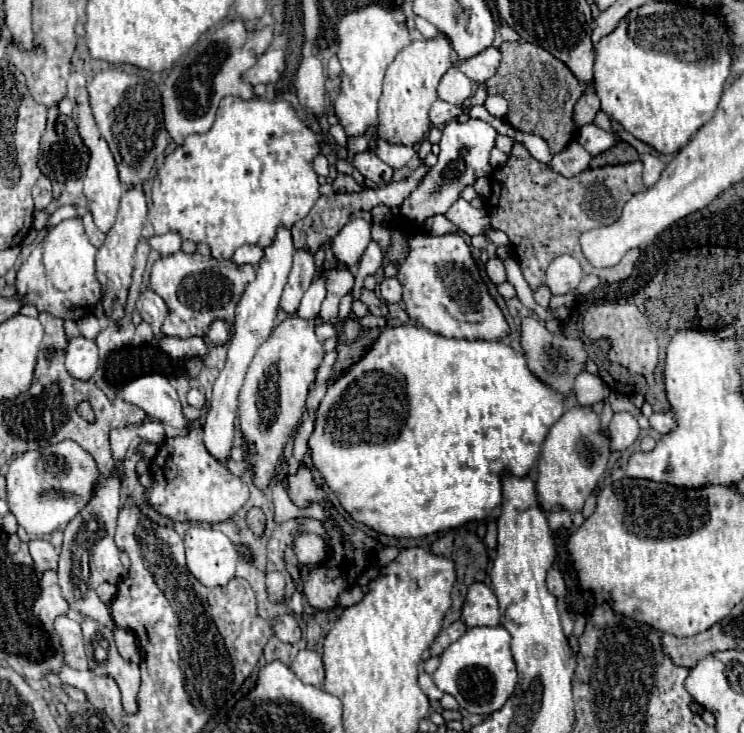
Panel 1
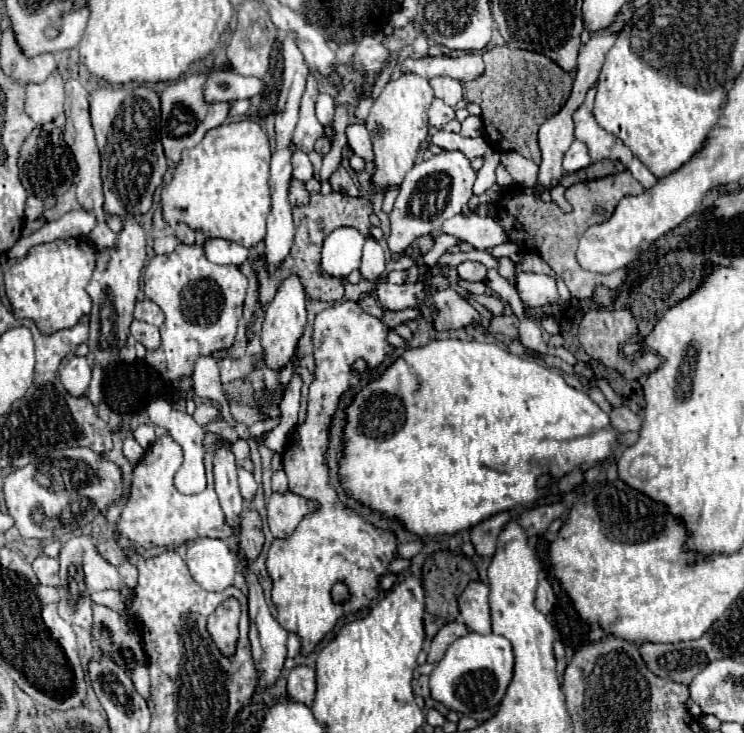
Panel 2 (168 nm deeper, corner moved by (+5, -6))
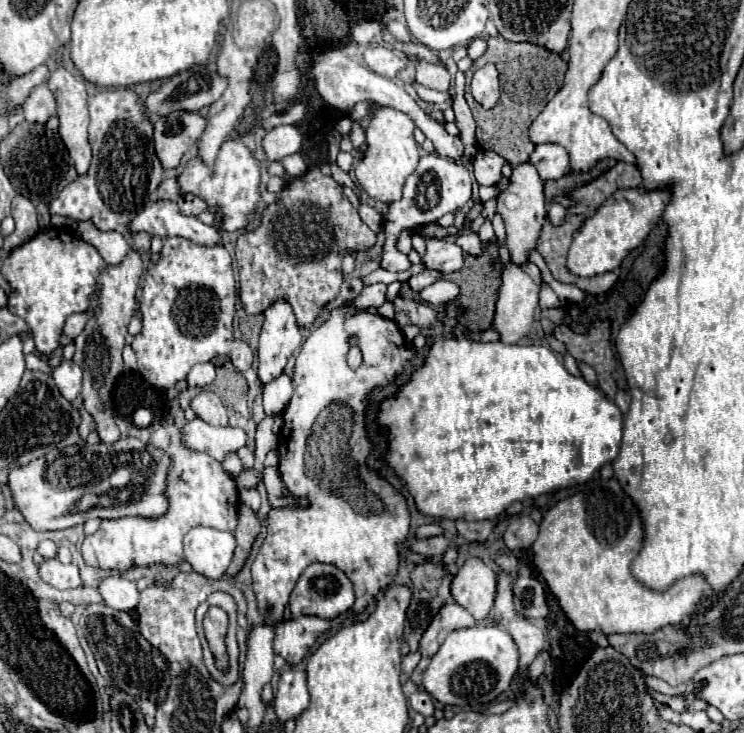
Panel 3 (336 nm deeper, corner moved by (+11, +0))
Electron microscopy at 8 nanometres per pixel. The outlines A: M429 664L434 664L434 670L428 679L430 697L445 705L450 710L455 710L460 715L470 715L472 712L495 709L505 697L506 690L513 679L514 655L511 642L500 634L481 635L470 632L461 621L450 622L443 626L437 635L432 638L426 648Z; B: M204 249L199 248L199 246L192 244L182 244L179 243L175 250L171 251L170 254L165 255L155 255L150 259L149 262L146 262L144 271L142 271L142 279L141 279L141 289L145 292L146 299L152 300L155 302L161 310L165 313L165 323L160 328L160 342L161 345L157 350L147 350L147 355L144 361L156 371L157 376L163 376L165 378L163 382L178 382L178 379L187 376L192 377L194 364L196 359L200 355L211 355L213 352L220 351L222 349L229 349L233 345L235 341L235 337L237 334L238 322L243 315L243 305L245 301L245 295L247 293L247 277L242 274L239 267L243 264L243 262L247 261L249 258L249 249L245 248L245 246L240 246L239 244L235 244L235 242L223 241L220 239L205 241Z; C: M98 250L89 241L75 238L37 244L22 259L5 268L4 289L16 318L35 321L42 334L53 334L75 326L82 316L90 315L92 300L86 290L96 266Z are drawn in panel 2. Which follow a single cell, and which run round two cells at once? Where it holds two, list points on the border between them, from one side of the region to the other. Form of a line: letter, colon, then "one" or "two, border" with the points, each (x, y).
A: two, border (469, 633), (458, 637), (434, 665)
B: two, border (204, 249), (205, 256), (214, 263), (231, 264), (238, 267)
C: one

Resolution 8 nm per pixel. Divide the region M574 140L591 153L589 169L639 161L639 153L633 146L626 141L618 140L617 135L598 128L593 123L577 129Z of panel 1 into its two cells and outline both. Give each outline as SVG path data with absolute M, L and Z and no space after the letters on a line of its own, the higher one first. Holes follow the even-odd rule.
M586 124L575 131L575 139L580 146L590 152L592 157L602 154L617 144L617 135L607 132L603 128L598 128L595 124Z
M617 141L617 144L605 150L602 154L593 156L589 169L607 165L622 165L639 161L639 153L626 141Z

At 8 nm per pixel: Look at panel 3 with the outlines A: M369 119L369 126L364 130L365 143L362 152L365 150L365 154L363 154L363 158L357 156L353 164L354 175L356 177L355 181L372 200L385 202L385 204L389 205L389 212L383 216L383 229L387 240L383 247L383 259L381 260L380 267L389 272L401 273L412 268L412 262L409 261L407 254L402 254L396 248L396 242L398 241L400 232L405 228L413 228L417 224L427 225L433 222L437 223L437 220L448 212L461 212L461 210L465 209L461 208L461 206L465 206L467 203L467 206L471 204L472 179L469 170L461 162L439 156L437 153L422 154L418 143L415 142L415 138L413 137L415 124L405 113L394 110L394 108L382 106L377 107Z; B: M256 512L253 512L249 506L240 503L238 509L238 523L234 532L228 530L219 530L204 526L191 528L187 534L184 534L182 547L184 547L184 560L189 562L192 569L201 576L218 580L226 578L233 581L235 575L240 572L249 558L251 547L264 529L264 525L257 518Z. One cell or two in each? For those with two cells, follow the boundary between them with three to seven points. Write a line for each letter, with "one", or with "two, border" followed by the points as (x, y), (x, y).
A: two, border (421, 153), (416, 167), (404, 181), (401, 196), (389, 205)
B: two, border (234, 532), (235, 547), (233, 556), (226, 568), (225, 577)

